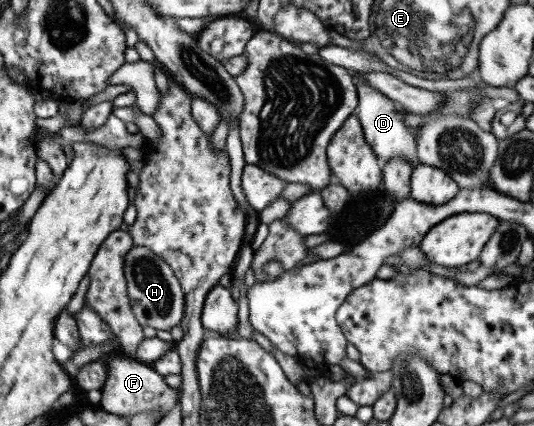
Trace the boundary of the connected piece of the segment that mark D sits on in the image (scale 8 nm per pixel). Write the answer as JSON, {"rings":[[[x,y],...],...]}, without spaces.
{"rings":[[[356,78],[354,82],[358,96],[354,114],[360,122],[363,138],[368,142],[372,153],[376,154],[380,164],[388,162],[388,159],[394,156],[402,156],[414,168],[419,161],[415,151],[414,130],[404,122],[405,111],[382,92],[368,86],[364,78]]]}

